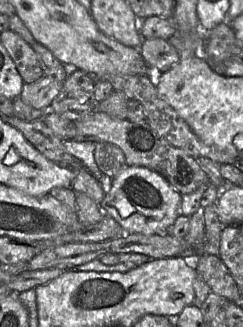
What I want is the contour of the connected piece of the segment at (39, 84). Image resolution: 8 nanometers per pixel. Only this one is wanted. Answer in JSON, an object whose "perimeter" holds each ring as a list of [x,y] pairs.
{"perimeter":[[[44,75],[33,83],[24,83],[19,98],[35,109],[50,110],[62,94],[63,84]]]}

